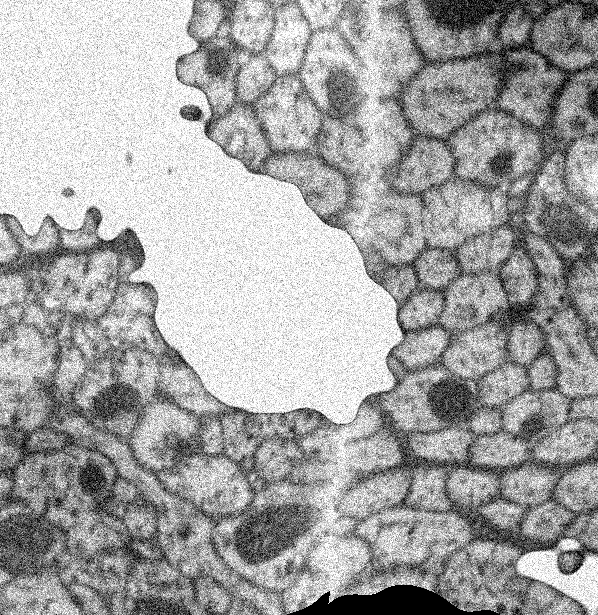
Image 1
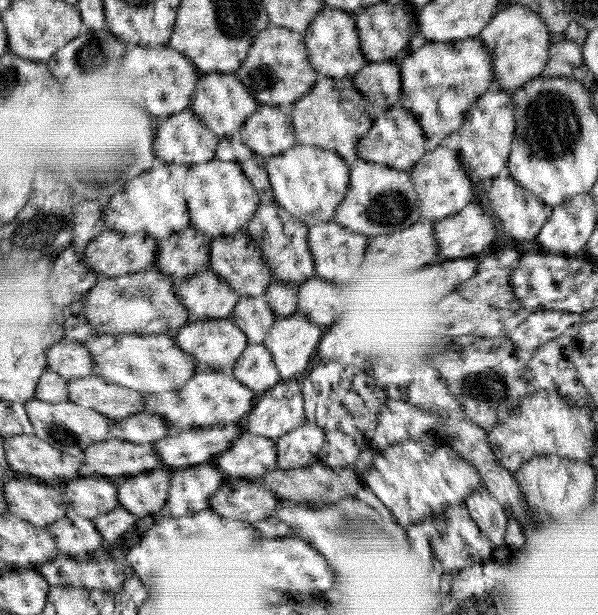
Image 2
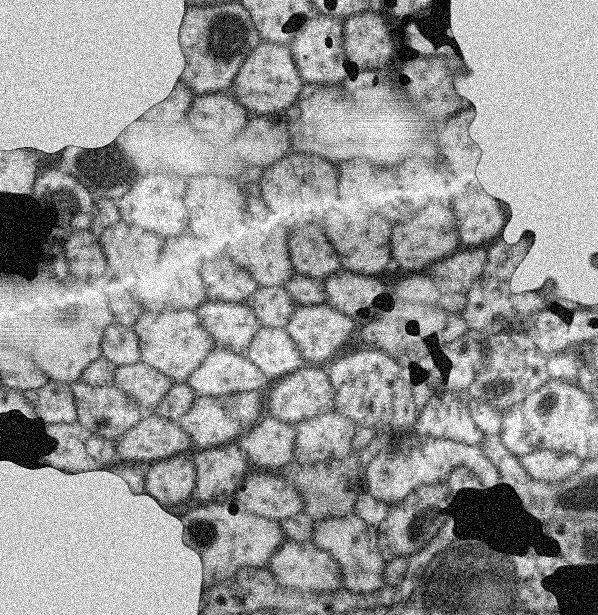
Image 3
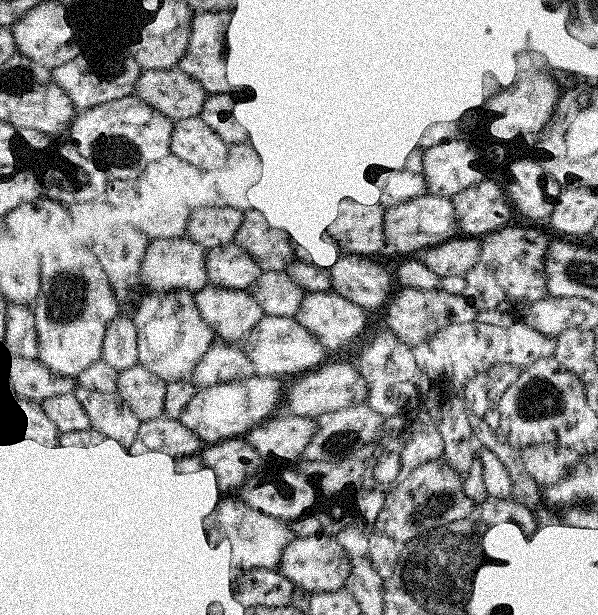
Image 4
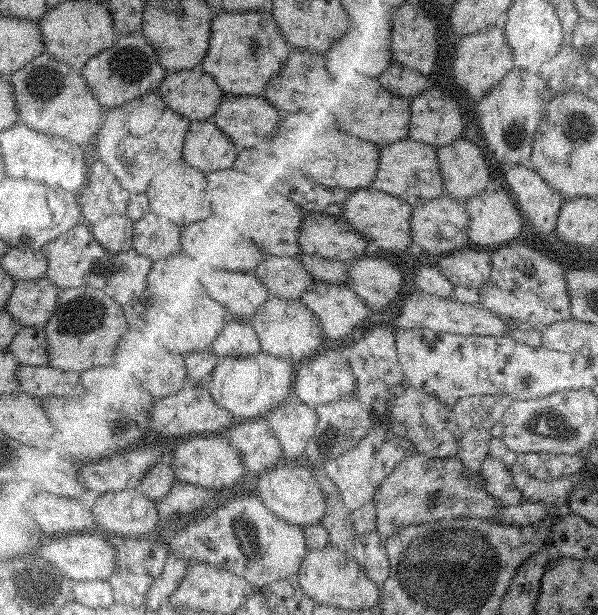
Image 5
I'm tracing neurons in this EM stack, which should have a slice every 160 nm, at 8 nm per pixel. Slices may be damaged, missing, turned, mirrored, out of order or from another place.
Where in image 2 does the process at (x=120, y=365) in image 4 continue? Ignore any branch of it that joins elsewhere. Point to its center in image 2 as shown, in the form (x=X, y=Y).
(x=67, y=360)

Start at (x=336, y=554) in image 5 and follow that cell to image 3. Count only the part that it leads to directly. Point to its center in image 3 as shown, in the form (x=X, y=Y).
(x=298, y=566)

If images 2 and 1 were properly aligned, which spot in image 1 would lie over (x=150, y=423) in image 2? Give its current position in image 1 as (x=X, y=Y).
(x=458, y=413)

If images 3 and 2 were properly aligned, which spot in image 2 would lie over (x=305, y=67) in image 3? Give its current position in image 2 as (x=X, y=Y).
(x=327, y=57)

